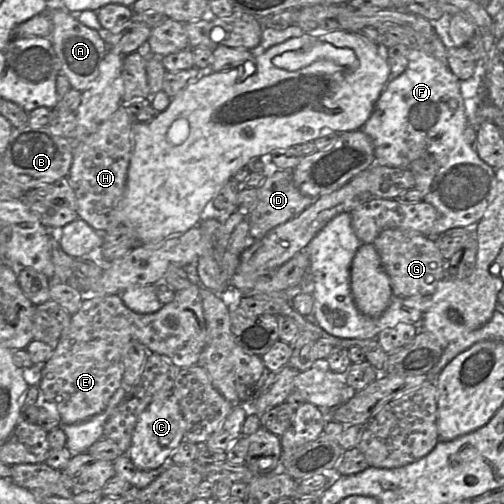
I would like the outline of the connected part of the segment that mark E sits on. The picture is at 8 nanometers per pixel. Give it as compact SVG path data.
M191 284L185 289L176 291L171 302L149 314L133 312L125 306L119 295L104 295L82 300L79 310L71 315L69 327L62 329L53 353L43 365L37 386L39 395L34 405L41 407L43 401L52 405L59 414L61 424L78 423L101 412L114 392L121 387L124 348L131 340L137 340L151 352L168 357L178 368L196 365L206 345L207 336L200 287Z

